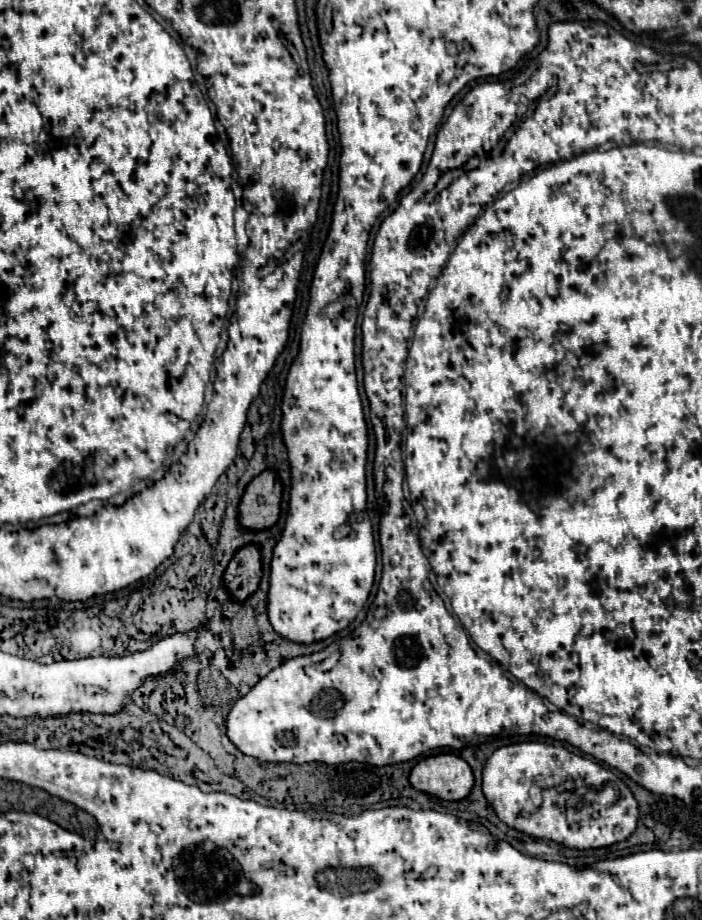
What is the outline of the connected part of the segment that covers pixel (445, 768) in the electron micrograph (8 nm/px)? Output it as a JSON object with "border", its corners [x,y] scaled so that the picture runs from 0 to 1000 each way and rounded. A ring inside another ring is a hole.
{"border":[[[620,820],[594,828],[583,841],[591,859],[628,870],[660,870],[674,857],[674,839],[668,830],[648,820]]]}

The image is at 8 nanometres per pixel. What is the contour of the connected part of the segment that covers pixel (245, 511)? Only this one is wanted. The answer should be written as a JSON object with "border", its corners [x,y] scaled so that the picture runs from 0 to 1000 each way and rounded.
{"border":[[[377,511],[360,520],[343,541],[338,567],[349,576],[377,576],[386,574],[397,563],[403,528],[389,511]]]}

